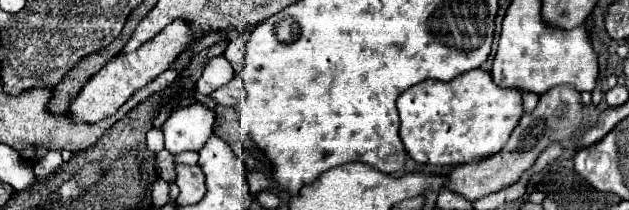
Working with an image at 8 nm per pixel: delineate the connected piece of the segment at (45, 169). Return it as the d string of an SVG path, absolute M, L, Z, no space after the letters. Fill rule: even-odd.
M49 150L44 158L33 166L33 171L39 181L46 180L63 163L62 156L58 151Z

